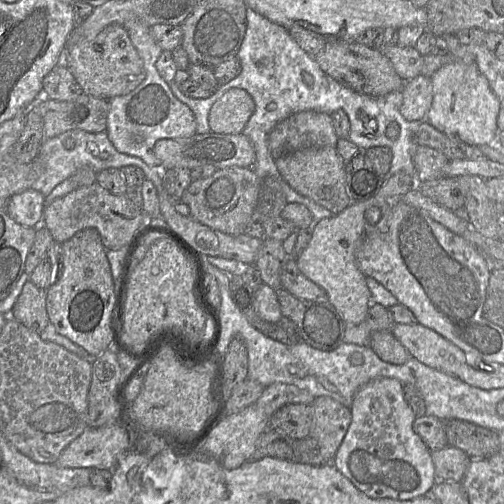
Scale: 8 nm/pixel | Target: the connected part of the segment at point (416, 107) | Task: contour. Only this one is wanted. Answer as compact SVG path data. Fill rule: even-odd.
M419 75L404 82L401 115L408 121L425 120L433 100L431 78Z

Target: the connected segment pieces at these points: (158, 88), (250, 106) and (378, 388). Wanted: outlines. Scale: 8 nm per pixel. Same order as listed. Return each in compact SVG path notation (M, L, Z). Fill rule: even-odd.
M130 19L124 27L129 38L143 60L146 77L130 93L108 100L109 113L106 133L115 149L123 154L140 158L152 168L161 168L153 148L158 140L189 138L196 133L196 119L192 111L180 102L156 69L156 62L162 53L161 47L151 35L151 27L140 19Z
M230 89L210 109L210 131L218 134L241 134L254 111L254 100L247 91Z
M376 378L362 386L350 406L351 423L330 463L370 498L409 500L430 494L438 479L431 450L414 431L416 415L404 398L403 384L395 378Z

